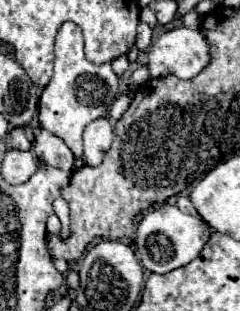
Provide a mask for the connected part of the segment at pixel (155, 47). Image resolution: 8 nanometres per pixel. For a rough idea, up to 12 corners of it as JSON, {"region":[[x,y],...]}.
{"region":[[176,27],[148,51],[152,79],[194,79],[210,63],[200,29]]}

